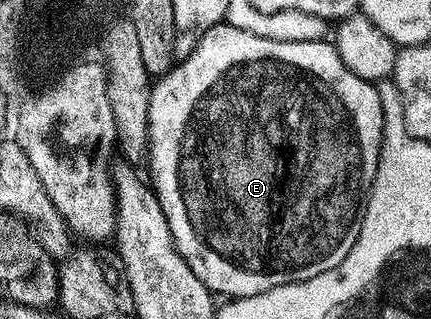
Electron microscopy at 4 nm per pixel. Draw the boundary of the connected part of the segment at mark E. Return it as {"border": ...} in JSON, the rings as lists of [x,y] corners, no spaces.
{"border":[[[228,22],[208,28],[200,33],[193,53],[178,63],[171,71],[152,85],[149,94],[149,150],[147,165],[153,171],[151,187],[167,218],[167,226],[173,235],[173,245],[179,254],[195,270],[195,278],[203,282],[209,291],[221,298],[254,296],[263,294],[275,286],[298,284],[323,270],[331,270],[347,258],[359,230],[363,226],[365,203],[377,177],[377,163],[381,157],[383,134],[383,106],[376,87],[370,81],[359,78],[343,62],[332,43],[324,44],[321,38],[303,42],[279,42],[271,38],[259,38],[259,34],[239,30]]]}

